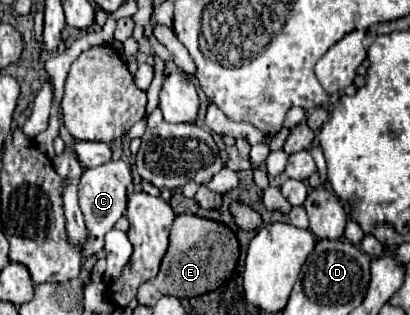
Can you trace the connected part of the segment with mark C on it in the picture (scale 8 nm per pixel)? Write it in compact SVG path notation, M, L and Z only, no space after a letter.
M113 160L109 164L89 168L83 172L81 184L79 184L79 206L81 206L87 230L91 232L93 240L99 240L103 244L105 234L125 214L129 184L131 184L131 170L129 170L129 162L125 162L125 160Z

